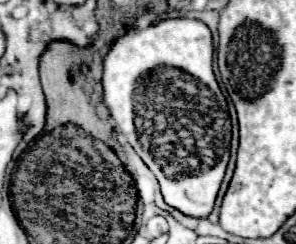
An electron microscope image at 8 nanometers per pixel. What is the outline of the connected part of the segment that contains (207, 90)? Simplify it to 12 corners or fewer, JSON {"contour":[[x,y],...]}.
{"contour":[[209,27],[119,37],[103,101],[165,203],[209,217],[231,155]]}

